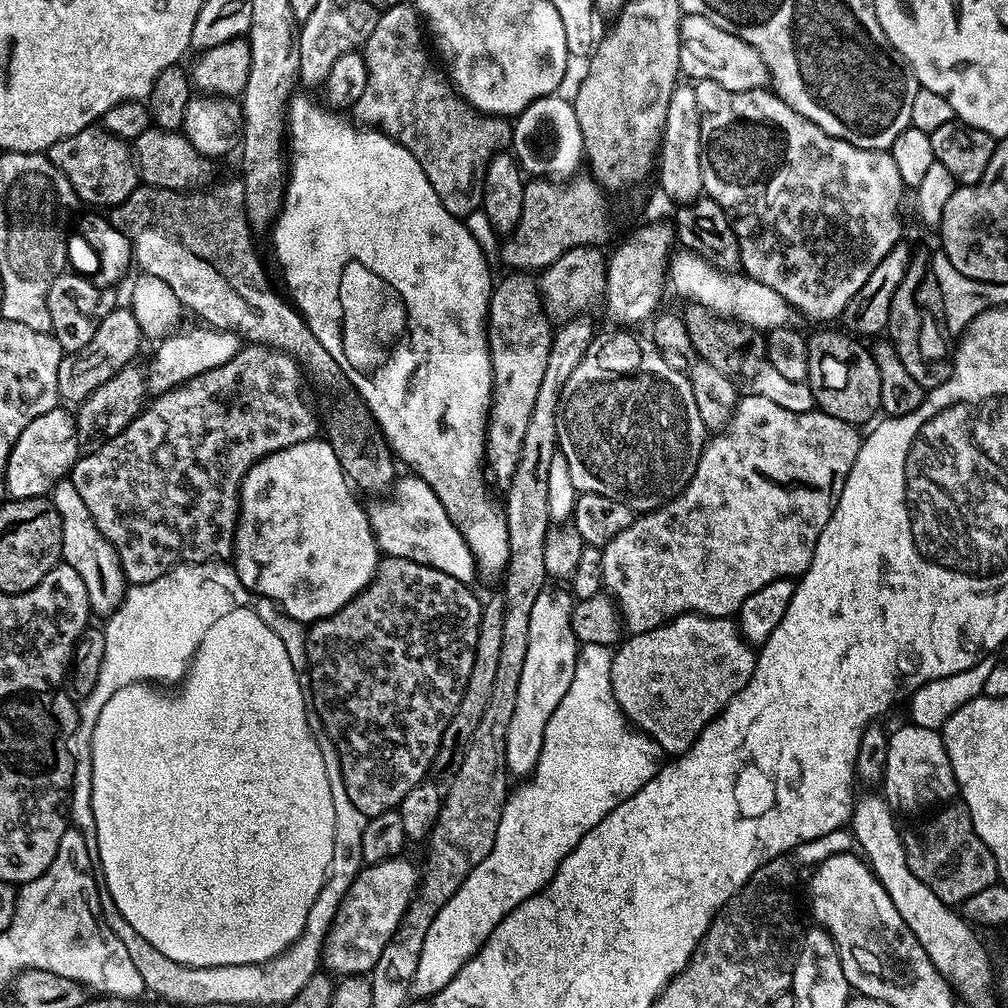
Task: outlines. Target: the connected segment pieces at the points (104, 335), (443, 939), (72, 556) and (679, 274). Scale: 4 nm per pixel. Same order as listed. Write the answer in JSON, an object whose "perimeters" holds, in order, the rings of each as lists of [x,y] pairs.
{"perimeters":[[[[113,307],[102,318],[101,324],[94,333],[94,338],[84,349],[67,353],[60,359],[58,390],[60,391],[61,401],[76,406],[87,396],[94,394],[94,390],[98,390],[98,386],[102,386],[102,382],[114,378],[114,374],[118,374],[118,370],[129,367],[135,361],[132,359],[135,358],[140,343],[142,343],[140,327],[138,326],[138,320],[134,318],[131,307]]],[[[580,644],[576,653],[574,678],[562,702],[550,714],[544,727],[542,750],[538,754],[536,768],[530,774],[532,784],[524,784],[516,793],[509,795],[500,812],[498,834],[494,846],[474,870],[458,886],[458,890],[448,899],[446,906],[438,910],[430,930],[426,930],[426,942],[422,942],[422,954],[418,958],[418,970],[414,970],[408,996],[429,998],[440,992],[462,970],[462,966],[471,956],[476,955],[481,946],[490,938],[490,934],[509,916],[523,900],[529,900],[535,892],[548,887],[554,878],[556,867],[578,846],[578,842],[614,806],[630,798],[650,778],[656,776],[657,768],[662,764],[660,747],[645,732],[633,726],[618,706],[610,686],[610,666],[613,649],[607,644]]],[[[70,478],[59,480],[50,493],[52,504],[58,510],[58,518],[62,518],[62,550],[63,563],[69,564],[82,578],[88,595],[88,606],[93,613],[107,618],[118,610],[124,601],[126,581],[114,546],[98,530],[90,510],[86,510],[86,502],[82,502],[82,494],[74,486]]],[[[687,258],[676,268],[676,284],[695,303],[706,306],[718,316],[725,316],[728,320],[734,320],[737,324],[743,324],[746,328],[768,333],[772,328],[785,326],[789,323],[790,309],[782,296],[770,290],[768,286],[762,286],[757,280],[743,274],[727,274],[725,271],[713,268],[711,264],[705,264],[699,258]]]]}

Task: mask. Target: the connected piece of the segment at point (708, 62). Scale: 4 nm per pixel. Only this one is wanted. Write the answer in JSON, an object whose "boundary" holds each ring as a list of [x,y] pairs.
{"boundary":[[[687,14],[680,17],[680,71],[693,81],[713,80],[731,92],[764,88],[769,83],[766,66],[752,46],[726,30],[718,30],[710,18]]]}

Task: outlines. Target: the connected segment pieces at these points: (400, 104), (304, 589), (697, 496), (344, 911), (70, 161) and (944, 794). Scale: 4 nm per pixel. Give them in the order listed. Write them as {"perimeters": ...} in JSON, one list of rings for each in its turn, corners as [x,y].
{"perimeters":[[[[408,2],[385,8],[377,15],[374,30],[370,30],[370,38],[366,38],[362,45],[366,70],[365,89],[360,96],[355,97],[350,111],[356,115],[357,125],[368,130],[379,130],[391,140],[397,140],[401,149],[405,153],[408,151],[412,155],[409,157],[420,164],[442,206],[446,206],[450,214],[468,218],[475,208],[477,211],[481,203],[482,181],[488,161],[496,153],[505,151],[512,143],[512,124],[503,116],[490,116],[487,112],[478,111],[457,93],[449,77],[439,67],[436,69],[432,65],[432,60],[424,49],[419,27],[421,28],[418,13]]],[[[326,438],[298,442],[263,456],[245,473],[240,483],[236,522],[250,526],[250,530],[256,528],[256,518],[262,524],[258,542],[256,536],[250,534],[250,548],[264,548],[266,562],[275,565],[274,577],[279,581],[296,581],[296,594],[314,594],[314,602],[320,602],[320,612],[325,612],[327,616],[352,600],[376,572],[376,540],[372,537],[367,513],[363,505],[356,501],[355,494],[353,485],[338,462],[338,454],[334,454]]],[[[755,394],[747,395],[742,398],[740,396],[735,401],[734,411],[731,413],[731,420],[728,421],[727,427],[723,431],[717,431],[711,437],[713,440],[705,446],[704,453],[701,454],[700,461],[696,464],[696,469],[694,469],[694,464],[690,475],[687,477],[684,491],[679,496],[672,497],[668,503],[660,505],[659,508],[637,515],[625,529],[617,533],[602,548],[600,561],[602,562],[602,578],[604,579],[603,587],[614,597],[623,623],[629,633],[649,632],[657,628],[659,624],[670,621],[675,616],[685,614],[711,616],[713,618],[731,617],[733,612],[739,609],[741,601],[746,599],[747,596],[762,590],[762,586],[766,586],[775,580],[799,578],[810,564],[812,547],[816,544],[816,536],[820,532],[820,527],[828,521],[828,515],[832,512],[834,489],[838,484],[836,472],[846,474],[850,470],[850,466],[860,449],[861,429],[855,424],[842,422],[842,418],[834,418],[819,410],[810,412],[782,410],[782,406],[770,402],[770,398],[762,398]]],[[[404,859],[387,860],[361,868],[350,890],[346,890],[338,906],[338,914],[334,914],[328,937],[324,939],[322,964],[329,973],[340,978],[371,973],[382,950],[386,950],[386,942],[390,942],[394,930],[398,930],[398,922],[402,922],[416,890],[417,865]]],[[[93,126],[65,140],[54,142],[47,150],[48,161],[70,182],[73,193],[88,204],[120,204],[138,187],[136,161],[129,145],[119,136]]],[[[911,722],[887,733],[888,745],[884,747],[883,799],[893,809],[928,808],[931,804],[948,802],[957,795],[954,770],[946,754],[943,735],[937,729],[926,729]]]]}

